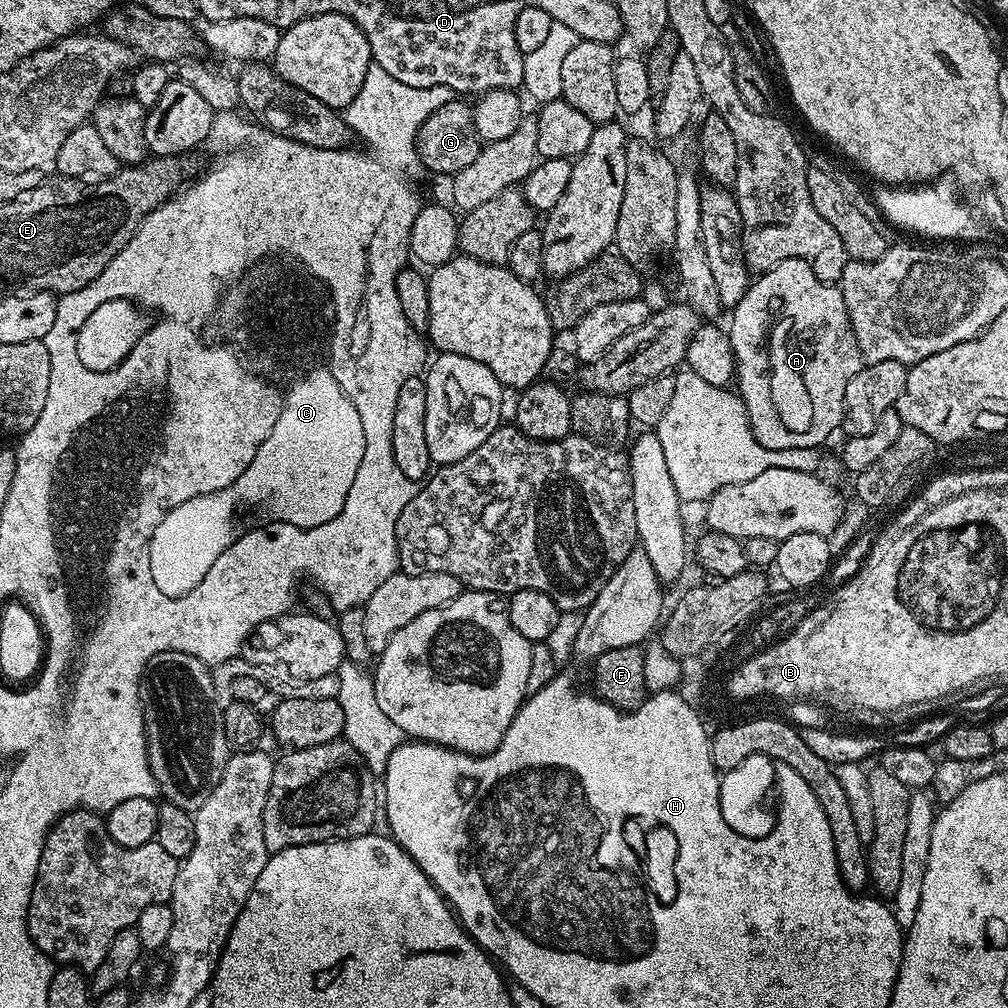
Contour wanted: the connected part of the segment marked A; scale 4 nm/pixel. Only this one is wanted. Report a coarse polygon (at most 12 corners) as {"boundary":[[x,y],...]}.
{"boundary":[[759,273],[726,331],[754,438],[819,449],[865,365],[839,287]]}

